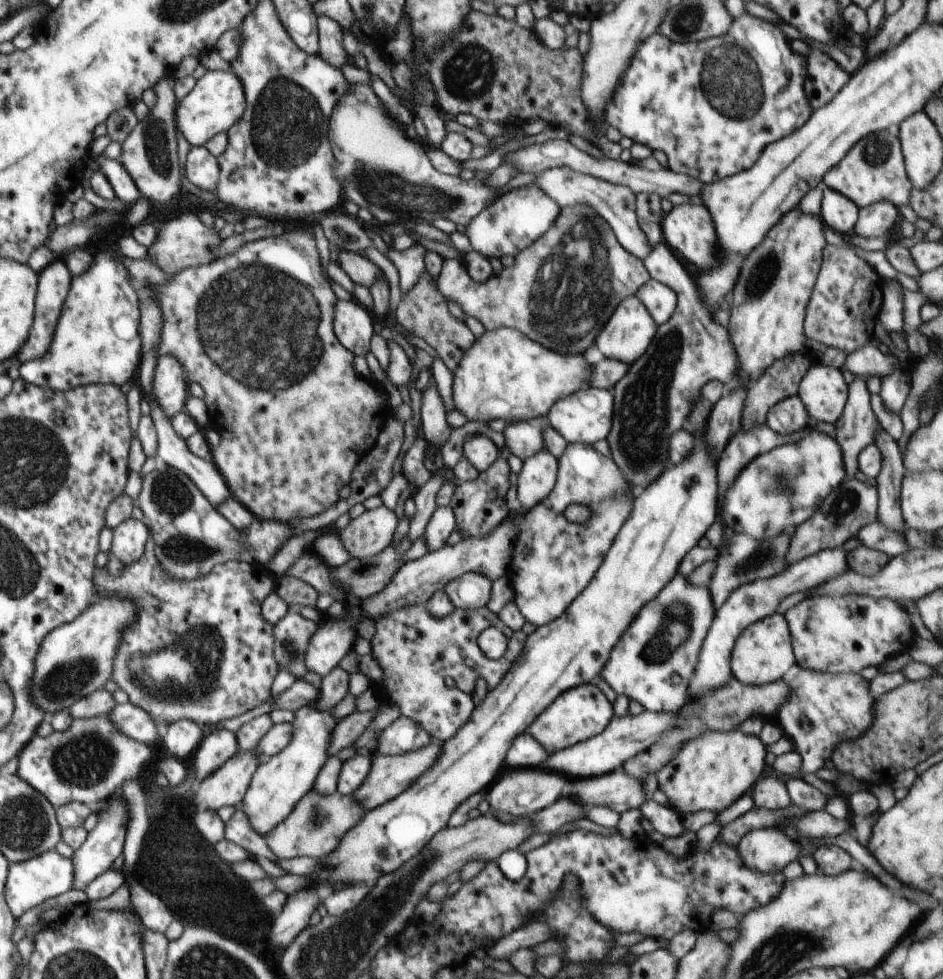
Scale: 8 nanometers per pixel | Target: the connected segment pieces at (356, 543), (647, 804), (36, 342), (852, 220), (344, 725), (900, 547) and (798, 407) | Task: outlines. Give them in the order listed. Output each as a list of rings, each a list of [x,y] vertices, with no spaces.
[[[383,505],[351,519],[338,538],[352,558],[371,558],[392,544],[398,524],[394,510]]]
[[[646,799],[639,810],[654,830],[666,837],[680,837],[686,832],[682,816],[668,804],[662,806],[652,799]]]
[[[62,257],[56,258],[50,266],[46,266],[46,268],[39,273],[33,326],[26,343],[20,348],[16,356],[20,365],[24,362],[30,362],[30,360],[36,360],[36,358],[42,358],[42,356],[48,352],[48,348],[50,348],[50,344],[52,344],[52,338],[54,338],[54,330],[56,330],[56,326],[58,326],[58,318],[60,318],[60,314],[62,314],[62,306],[70,291],[72,276],[66,264],[64,264]]]
[[[824,182],[818,184],[822,190],[822,206],[820,206],[820,219],[825,227],[834,230],[842,236],[853,235],[858,221],[859,208],[842,196],[836,190],[828,190]]]
[[[378,709],[368,712],[355,711],[343,720],[338,721],[334,732],[332,732],[332,740],[328,744],[328,755],[338,755],[344,748],[353,746],[354,742],[366,731],[377,713]]]
[[[878,521],[862,526],[855,538],[860,542],[860,546],[878,550],[889,558],[904,554],[906,550],[910,549],[903,531],[890,530]]]
[[[792,396],[778,402],[768,410],[766,425],[781,438],[797,436],[810,428],[812,419],[798,396]]]

